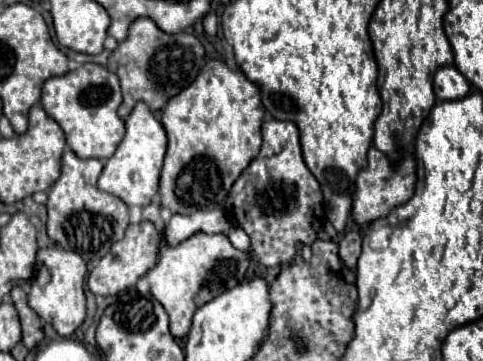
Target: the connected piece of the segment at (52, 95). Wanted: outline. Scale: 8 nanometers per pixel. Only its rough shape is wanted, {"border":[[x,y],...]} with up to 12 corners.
{"border":[[102,65],[48,79],[40,103],[82,159],[124,137],[118,77]]}

